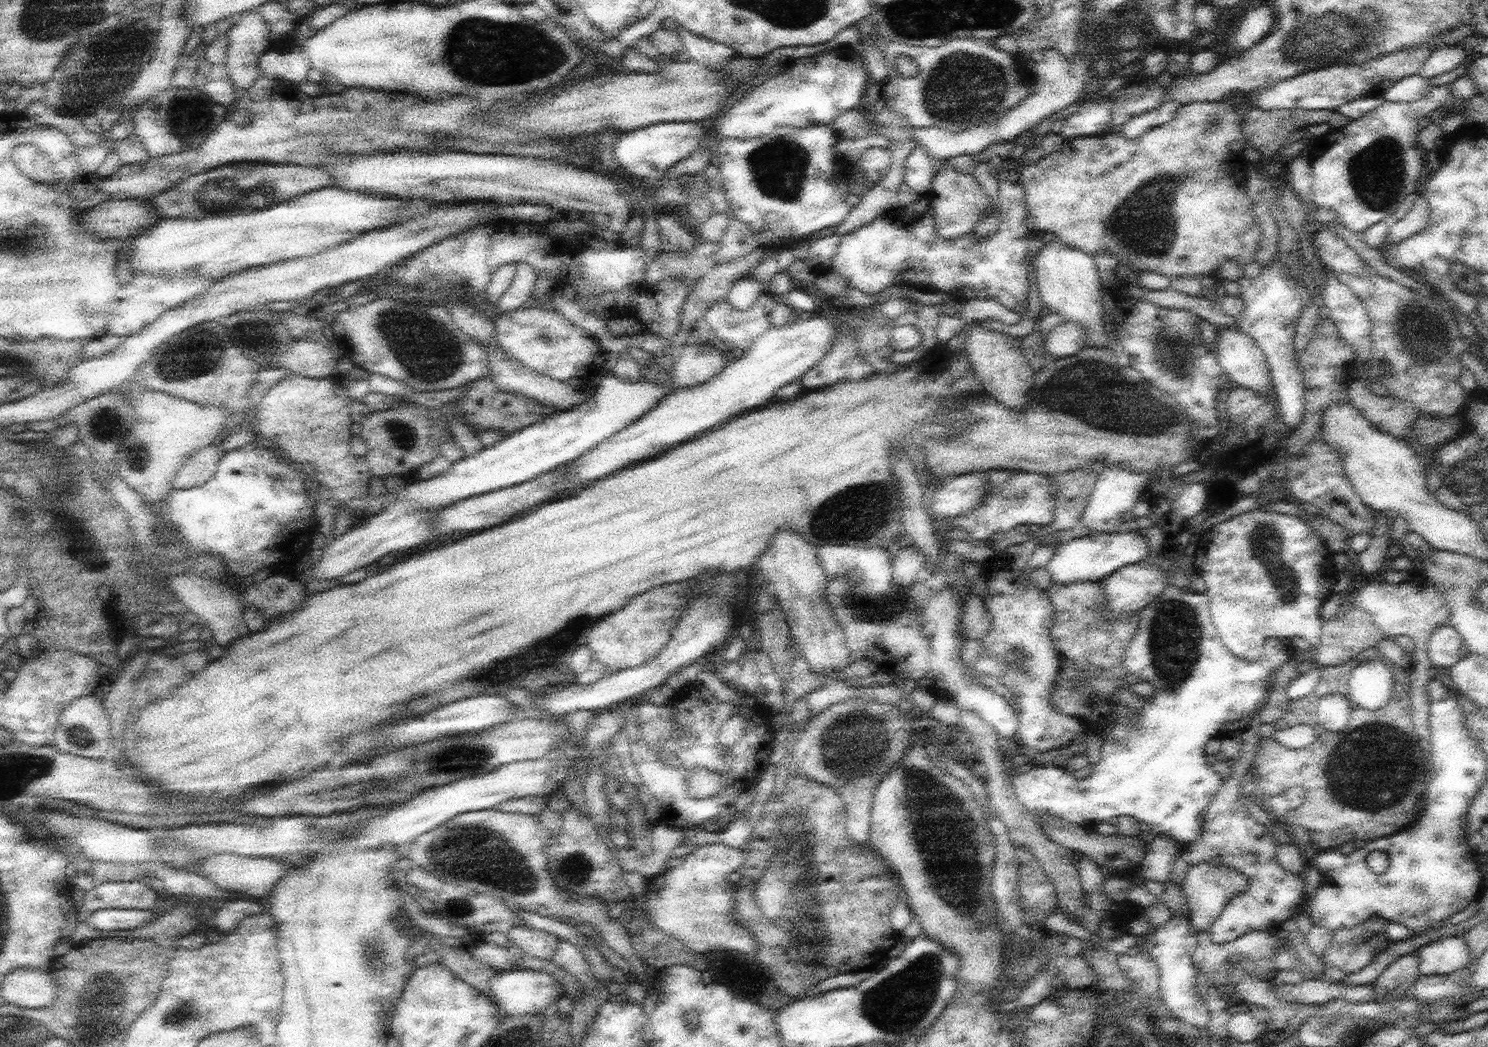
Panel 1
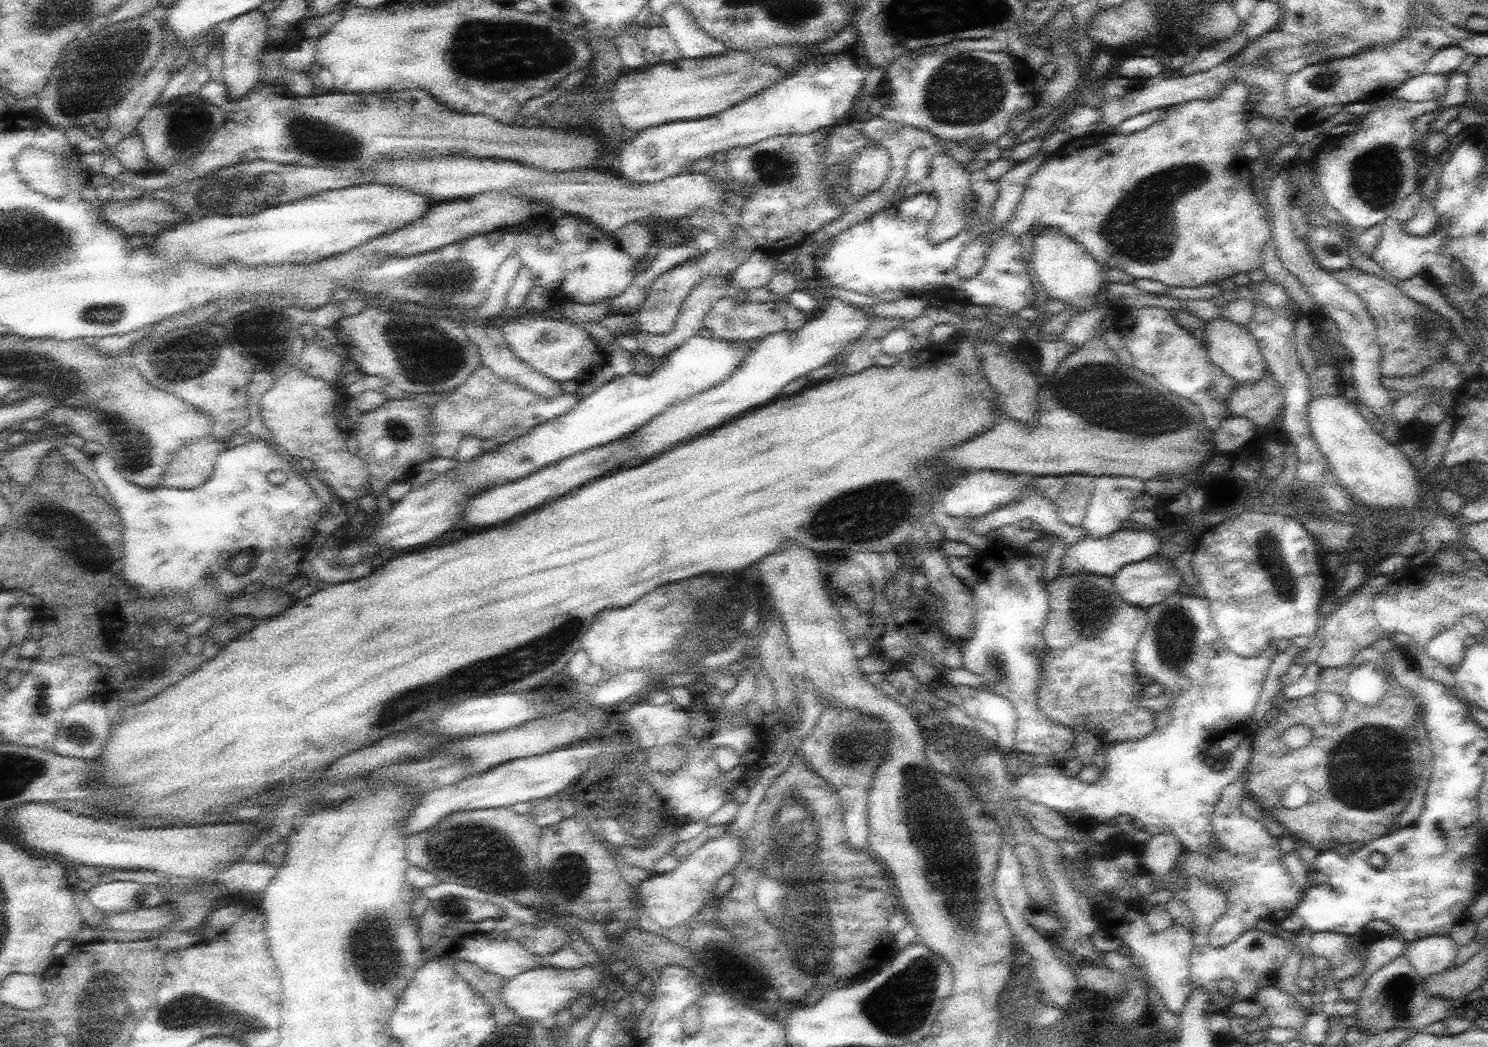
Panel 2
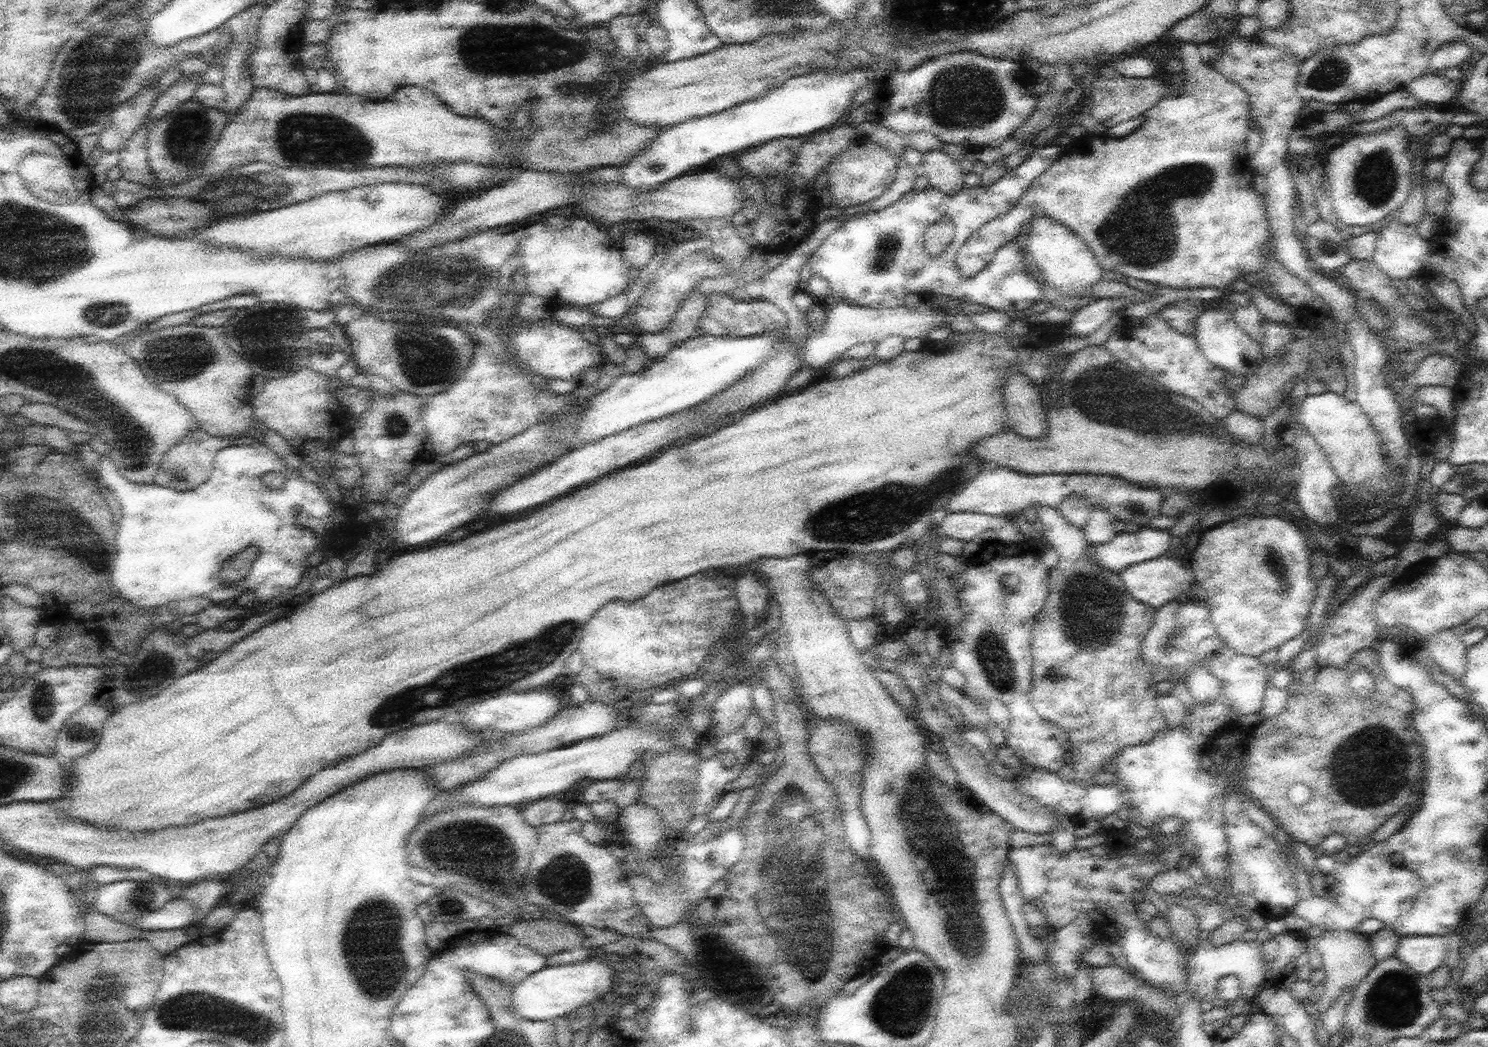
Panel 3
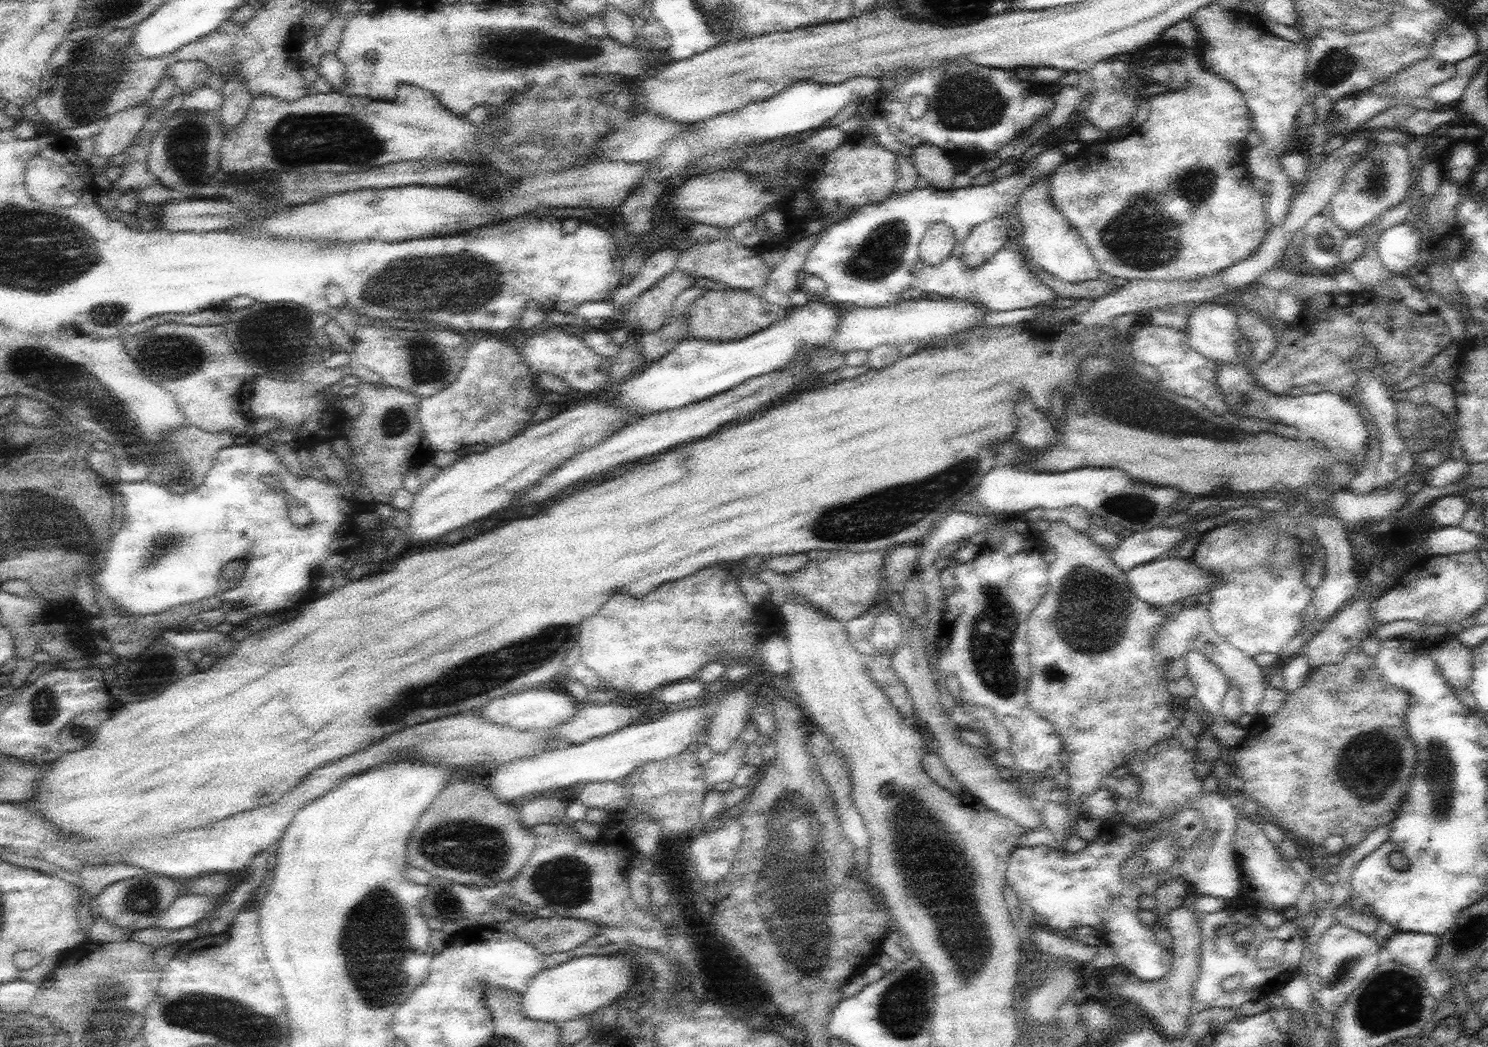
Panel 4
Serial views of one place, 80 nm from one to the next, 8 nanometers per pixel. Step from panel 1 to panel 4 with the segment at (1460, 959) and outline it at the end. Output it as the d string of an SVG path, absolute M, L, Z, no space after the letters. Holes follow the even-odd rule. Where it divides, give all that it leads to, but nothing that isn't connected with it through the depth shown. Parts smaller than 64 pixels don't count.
M1396 931L1385 944L1392 958L1407 967L1422 970L1434 965L1439 947L1439 935Z

